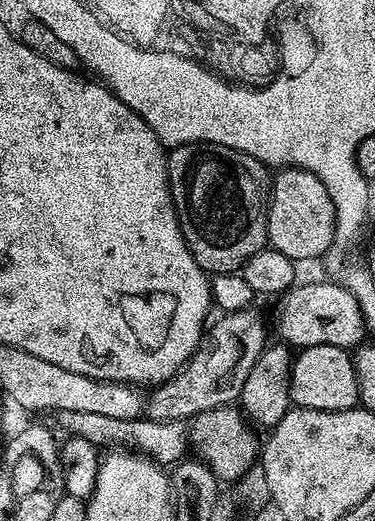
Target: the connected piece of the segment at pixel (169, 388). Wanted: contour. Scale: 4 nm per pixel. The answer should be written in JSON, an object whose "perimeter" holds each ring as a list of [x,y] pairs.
{"perimeter":[[[255,308],[232,314],[223,312],[218,316],[220,318],[215,323],[210,323],[203,341],[183,369],[162,386],[154,387],[153,398],[145,404],[146,421],[187,422],[201,412],[238,403],[245,380],[249,380],[249,372],[253,372],[253,364],[257,364],[269,345],[269,322]]]}

